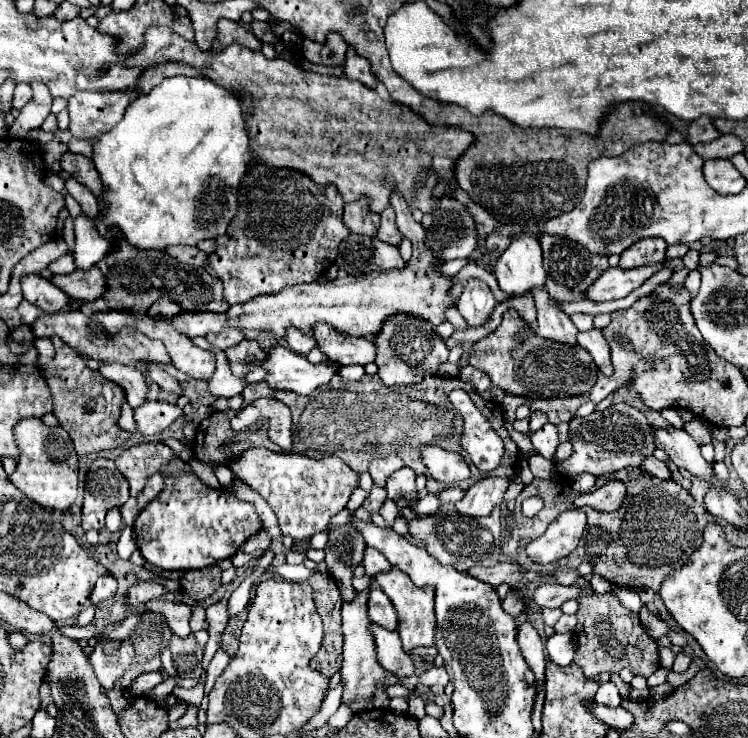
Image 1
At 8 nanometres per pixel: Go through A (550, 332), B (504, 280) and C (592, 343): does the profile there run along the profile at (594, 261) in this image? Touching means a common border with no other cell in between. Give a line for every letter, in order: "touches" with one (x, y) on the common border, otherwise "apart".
A: touches (551, 296)
B: touches (542, 259)
C: apart

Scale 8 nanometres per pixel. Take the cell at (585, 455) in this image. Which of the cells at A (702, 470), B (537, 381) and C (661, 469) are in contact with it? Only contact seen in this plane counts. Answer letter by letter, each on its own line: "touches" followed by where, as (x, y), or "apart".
A: touches (652, 436)
B: apart
C: touches (644, 459)

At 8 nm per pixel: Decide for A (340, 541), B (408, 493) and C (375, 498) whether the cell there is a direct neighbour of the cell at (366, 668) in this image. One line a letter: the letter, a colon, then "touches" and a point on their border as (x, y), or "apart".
A: touches (351, 600)
B: apart
C: apart

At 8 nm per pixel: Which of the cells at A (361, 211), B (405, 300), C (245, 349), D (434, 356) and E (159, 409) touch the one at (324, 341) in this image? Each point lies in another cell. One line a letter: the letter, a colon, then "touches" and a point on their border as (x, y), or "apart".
A: apart
B: touches (338, 331)
C: apart
D: touches (375, 349)
E: apart

